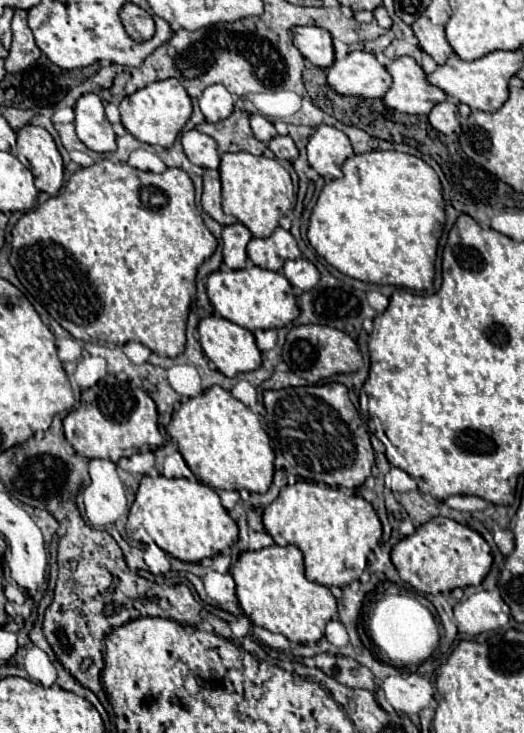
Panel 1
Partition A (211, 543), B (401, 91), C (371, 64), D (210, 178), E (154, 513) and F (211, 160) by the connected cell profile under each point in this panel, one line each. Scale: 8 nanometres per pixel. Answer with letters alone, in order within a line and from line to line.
A E
B
C
D
F

